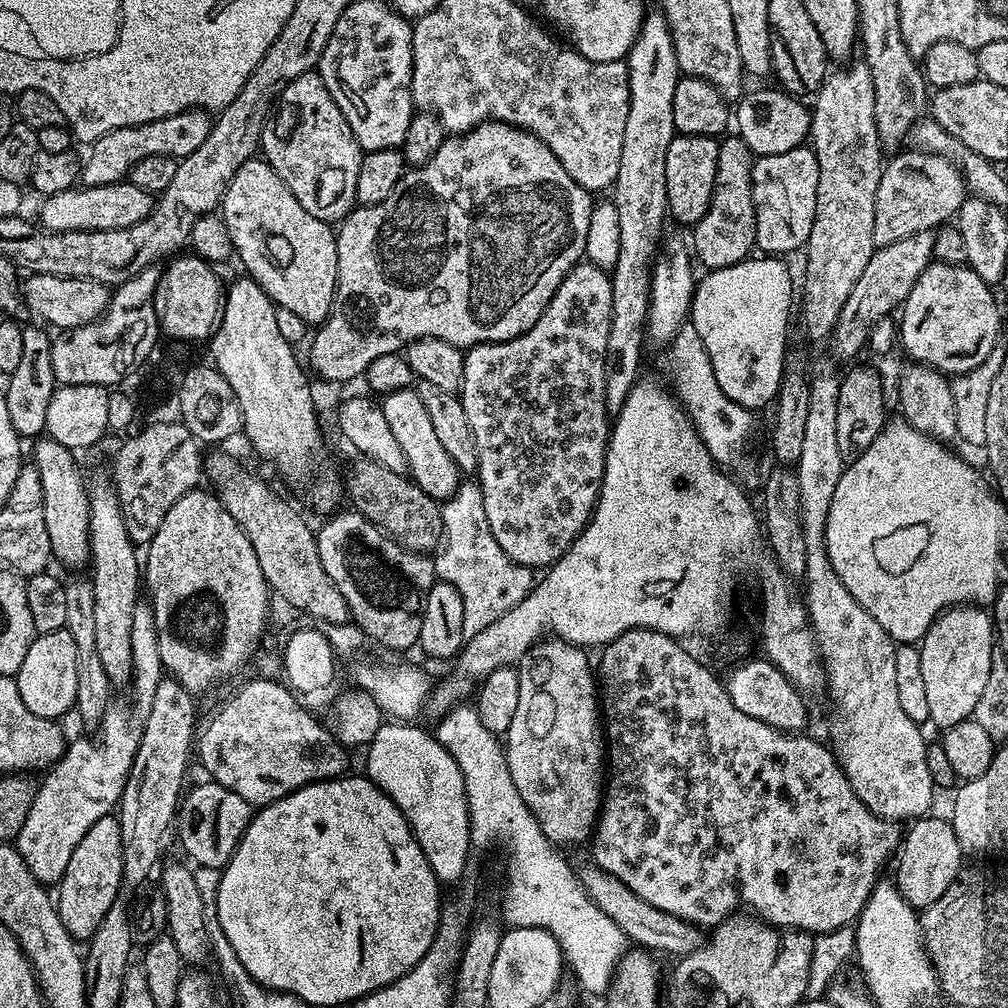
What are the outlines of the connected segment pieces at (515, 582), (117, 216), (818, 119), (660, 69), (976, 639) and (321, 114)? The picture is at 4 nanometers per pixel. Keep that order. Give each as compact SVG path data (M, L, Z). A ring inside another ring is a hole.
M461 483L449 500L443 501L440 509L444 523L444 539L435 555L437 581L454 586L462 598L462 630L465 637L486 630L490 622L498 622L506 610L514 610L531 594L534 587L534 572L514 563L498 546L494 534L490 534L490 522L486 522L486 506L482 502L479 483Z
M131 182L94 184L68 188L47 197L40 208L40 220L49 232L122 230L142 222L152 213L153 193L138 190Z
M862 60L842 70L831 71L823 86L815 93L811 107L809 139L819 164L819 180L814 225L804 247L806 264L802 280L802 320L807 334L824 341L831 335L842 306L850 296L854 283L866 270L876 249L874 242L874 199L883 172L884 154L874 118L874 86L868 65Z
M659 10L649 11L645 15L644 23L640 27L640 36L637 37L632 49L629 50L626 57L626 91L630 94L630 114L626 114L626 134L622 134L622 158L618 166L618 174L616 182L610 192L610 199L616 205L618 210L618 230L620 231L620 249L618 250L618 258L616 259L616 267L611 269L612 277L612 317L610 318L610 338L606 346L606 358L604 359L604 377L606 378L606 386L604 387L604 405L607 406L609 413L615 414L622 410L622 402L626 402L626 394L636 384L640 373L640 346L646 342L646 323L648 320L648 301L652 293L652 265L654 257L657 255L658 247L656 242L660 238L660 231L664 228L664 220L668 216L668 199L666 198L666 150L670 150L670 142L678 134L674 126L674 90L678 86L678 82L682 79L682 73L678 66L678 58L674 54L674 42L672 35L668 29L668 23L664 17L664 13Z
M957 604L954 608L945 608L936 621L926 630L924 639L919 641L922 658L922 679L928 684L928 674L932 666L932 688L926 688L926 699L930 705L929 721L937 724L940 730L954 726L958 722L969 719L975 713L978 700L989 681L991 654L994 649L994 625L992 617L983 607L975 604ZM940 672L940 680L936 690L936 676Z
M310 71L284 87L268 121L264 123L264 132L260 136L263 159L267 160L278 174L278 178L282 178L282 182L286 182L286 186L294 194L294 198L298 198L301 206L310 214L314 214L314 218L329 222L336 222L347 216L348 213L344 211L344 208L350 212L353 209L348 205L348 196L356 196L352 190L352 184L340 184L340 176L344 176L344 180L348 180L348 172L340 172L340 168L352 168L352 160L356 160L356 156L352 156L352 148L348 148L348 140L344 140L344 136L340 136L340 128L344 128L346 122L346 118L340 120L341 115L342 110L338 110L334 98L330 98L319 75L315 71ZM324 160L328 160L328 168L332 168L332 172L328 172L328 184L324 184L324 188L320 188L320 184L316 184L316 176L320 176L320 168L324 168Z

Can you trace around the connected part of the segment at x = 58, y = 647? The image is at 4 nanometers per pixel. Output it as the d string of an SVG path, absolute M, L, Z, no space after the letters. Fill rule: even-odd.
M65 627L53 632L41 632L33 639L22 666L14 674L18 694L26 702L26 710L38 718L59 721L73 711L77 693L77 647Z

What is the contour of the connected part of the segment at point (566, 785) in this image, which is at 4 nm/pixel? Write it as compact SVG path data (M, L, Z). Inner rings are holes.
M545 638L540 641L540 650L538 644L526 653L518 661L518 710L514 710L514 722L510 722L510 730L506 733L506 751L508 754L508 765L510 766L510 778L514 778L514 786L518 786L518 794L522 794L522 802L534 814L538 826L542 826L542 834L546 836L552 845L564 846L561 844L580 844L591 837L597 817L600 814L602 801L602 773L606 768L606 748L602 743L602 728L598 723L598 687L597 677L594 675L593 665L588 665L589 653L585 649L576 647L575 644L568 644L565 640L555 638ZM548 688L548 694L554 692L554 708L544 708L542 692Z

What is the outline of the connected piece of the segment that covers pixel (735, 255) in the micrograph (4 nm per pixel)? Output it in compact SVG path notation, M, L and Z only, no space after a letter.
M725 135L720 140L714 190L706 214L691 229L690 248L705 269L725 268L749 259L756 248L756 207L752 201L752 165L754 154L739 135Z

